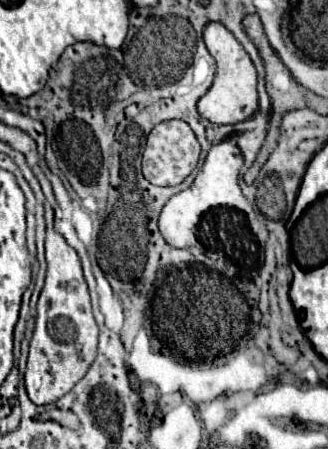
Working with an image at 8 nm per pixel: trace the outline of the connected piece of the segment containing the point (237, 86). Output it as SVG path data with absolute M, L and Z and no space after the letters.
M209 23L205 27L203 41L205 41L211 57L217 63L217 75L215 75L211 89L197 103L201 117L205 117L217 125L233 125L233 123L249 119L257 111L259 99L257 99L257 73L255 73L255 67L253 67L247 51L233 37L233 33L221 23Z

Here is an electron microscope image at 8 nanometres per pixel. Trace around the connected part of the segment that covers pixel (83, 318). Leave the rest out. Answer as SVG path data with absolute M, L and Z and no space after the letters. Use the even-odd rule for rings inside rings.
M45 251L45 287L39 295L35 331L29 347L25 387L35 405L47 405L69 393L87 373L97 353L99 327L93 317L91 297L75 251Z

